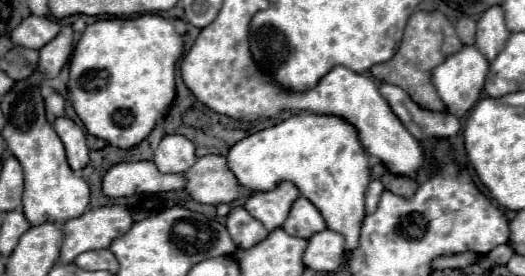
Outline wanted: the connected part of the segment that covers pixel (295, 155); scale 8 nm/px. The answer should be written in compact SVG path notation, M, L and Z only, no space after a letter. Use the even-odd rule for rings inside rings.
M297 113L289 119L271 125L263 131L247 135L237 141L227 153L227 165L235 175L237 183L249 191L271 191L279 181L293 181L303 197L307 197L323 215L327 229L345 237L345 251L353 251L359 243L359 231L365 219L365 189L371 179L369 175L369 157L359 145L357 131L353 125L339 117L317 115L317 113Z

